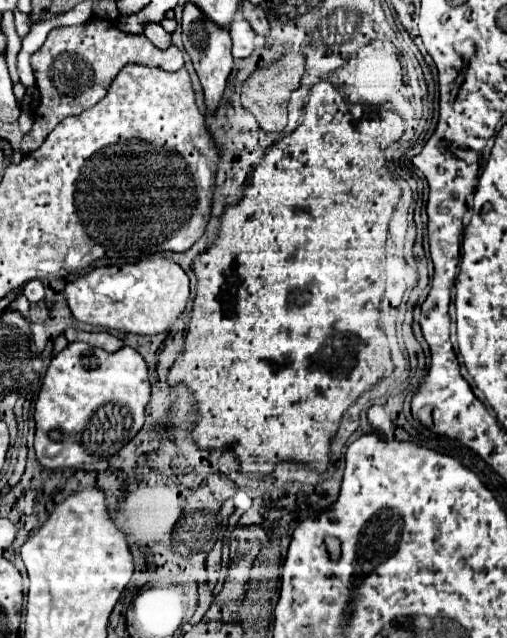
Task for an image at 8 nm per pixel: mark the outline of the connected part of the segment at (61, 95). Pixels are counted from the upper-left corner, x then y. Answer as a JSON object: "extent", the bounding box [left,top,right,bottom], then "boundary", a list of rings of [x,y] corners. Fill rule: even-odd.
{"extent":[20,17,184,153],"boundary":[[[92,17],[86,23],[74,27],[52,29],[42,49],[38,49],[30,57],[40,99],[34,109],[34,127],[28,135],[24,135],[20,149],[24,153],[38,149],[46,139],[46,135],[64,117],[80,115],[84,109],[96,105],[106,95],[118,71],[130,61],[140,61],[142,65],[150,67],[162,67],[166,71],[178,71],[180,67],[184,67],[182,51],[176,45],[170,45],[168,49],[158,49],[144,35],[126,33],[118,29],[116,21],[104,17]]]}

